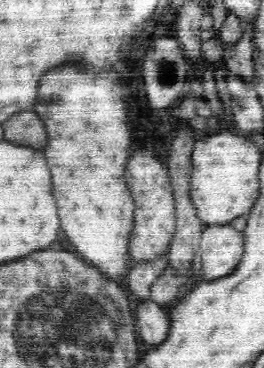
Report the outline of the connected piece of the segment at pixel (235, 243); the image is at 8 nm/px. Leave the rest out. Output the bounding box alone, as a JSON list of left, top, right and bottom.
[200,223,244,280]

